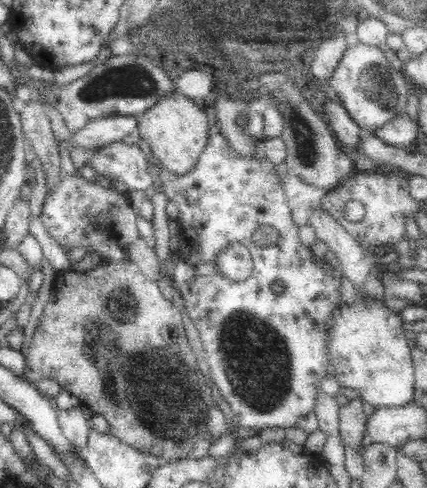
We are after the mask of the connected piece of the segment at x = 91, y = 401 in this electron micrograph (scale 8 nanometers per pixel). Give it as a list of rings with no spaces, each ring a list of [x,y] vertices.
[[[126,259],[120,261],[104,260],[99,266],[84,272],[78,272],[72,267],[56,272],[51,285],[49,300],[39,317],[30,345],[27,355],[28,367],[24,371],[24,378],[30,383],[35,383],[42,377],[56,379],[64,390],[80,399],[85,407],[91,409],[94,414],[102,415],[108,420],[108,424],[112,428],[112,436],[134,449],[157,456],[162,462],[171,462],[180,459],[180,457],[186,458],[193,451],[195,443],[205,435],[207,431],[206,409],[208,409],[208,405],[212,405],[212,399],[210,399],[210,389],[204,381],[204,375],[196,365],[196,363],[202,363],[202,361],[194,357],[194,353],[190,351],[188,338],[186,338],[184,332],[182,315],[178,307],[164,297],[157,282],[146,277],[136,264],[129,263]]]

